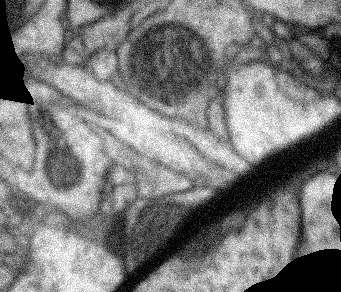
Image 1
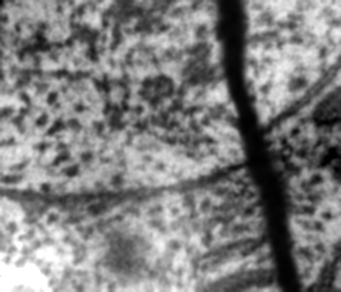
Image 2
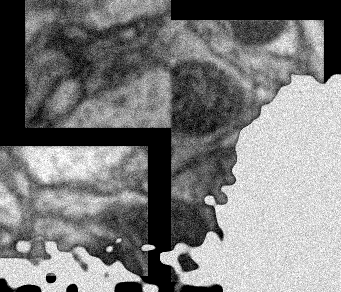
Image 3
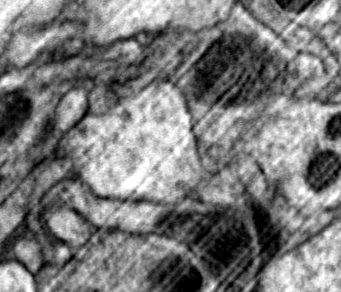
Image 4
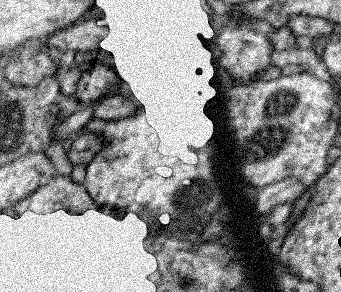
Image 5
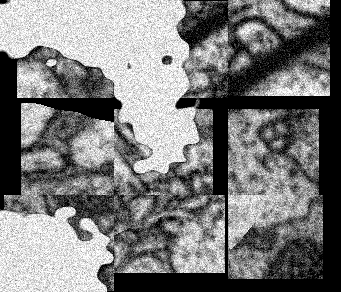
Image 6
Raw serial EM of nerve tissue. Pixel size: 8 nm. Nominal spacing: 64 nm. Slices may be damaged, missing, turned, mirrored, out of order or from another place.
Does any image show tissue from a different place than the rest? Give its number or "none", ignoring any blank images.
2

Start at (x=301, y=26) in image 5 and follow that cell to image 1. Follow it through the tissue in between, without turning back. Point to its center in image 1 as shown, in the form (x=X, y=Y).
(x=109, y=32)

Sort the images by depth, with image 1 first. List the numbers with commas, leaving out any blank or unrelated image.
1, 3, 4, 6, 5

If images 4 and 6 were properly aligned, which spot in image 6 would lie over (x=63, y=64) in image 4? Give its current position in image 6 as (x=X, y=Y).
(x=28, y=184)

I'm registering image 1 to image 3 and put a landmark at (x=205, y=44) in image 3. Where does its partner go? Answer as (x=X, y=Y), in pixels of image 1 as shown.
(x=160, y=5)

